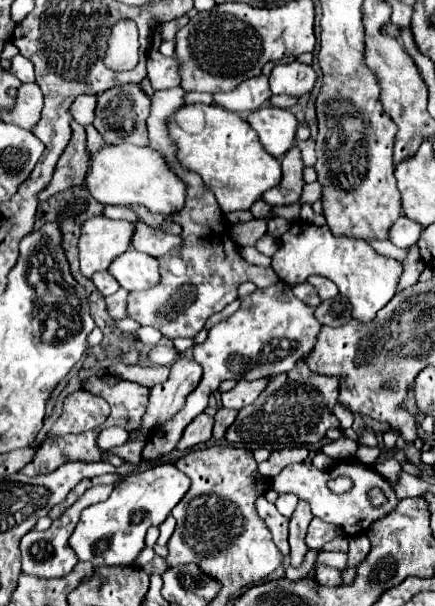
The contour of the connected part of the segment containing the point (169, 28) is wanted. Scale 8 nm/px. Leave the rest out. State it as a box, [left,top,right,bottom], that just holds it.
[161,16,189,40]

